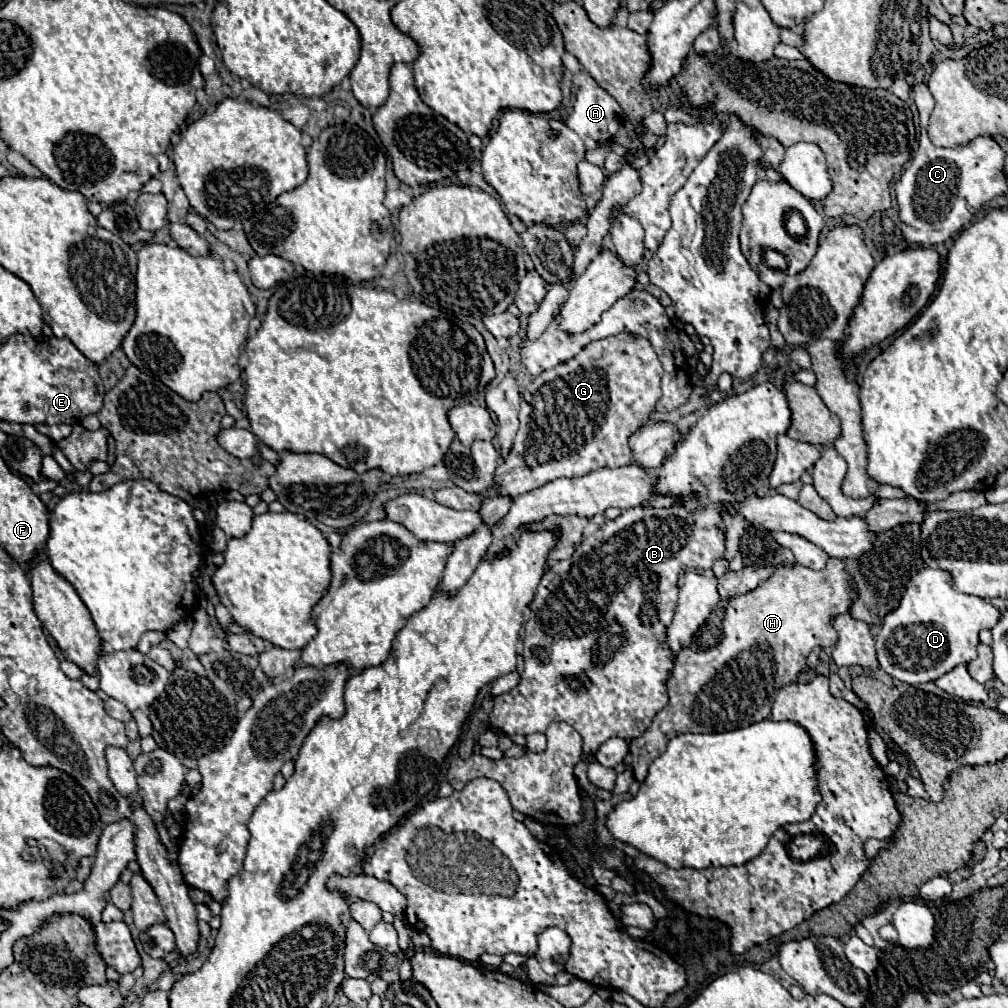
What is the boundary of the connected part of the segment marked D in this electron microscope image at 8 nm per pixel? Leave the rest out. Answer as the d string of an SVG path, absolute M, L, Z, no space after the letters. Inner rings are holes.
M924 567L908 581L898 609L882 619L876 637L880 667L908 685L936 681L956 665L966 665L976 659L978 633L992 629L1000 621L1000 615L998 607L982 597L956 591L948 571Z

